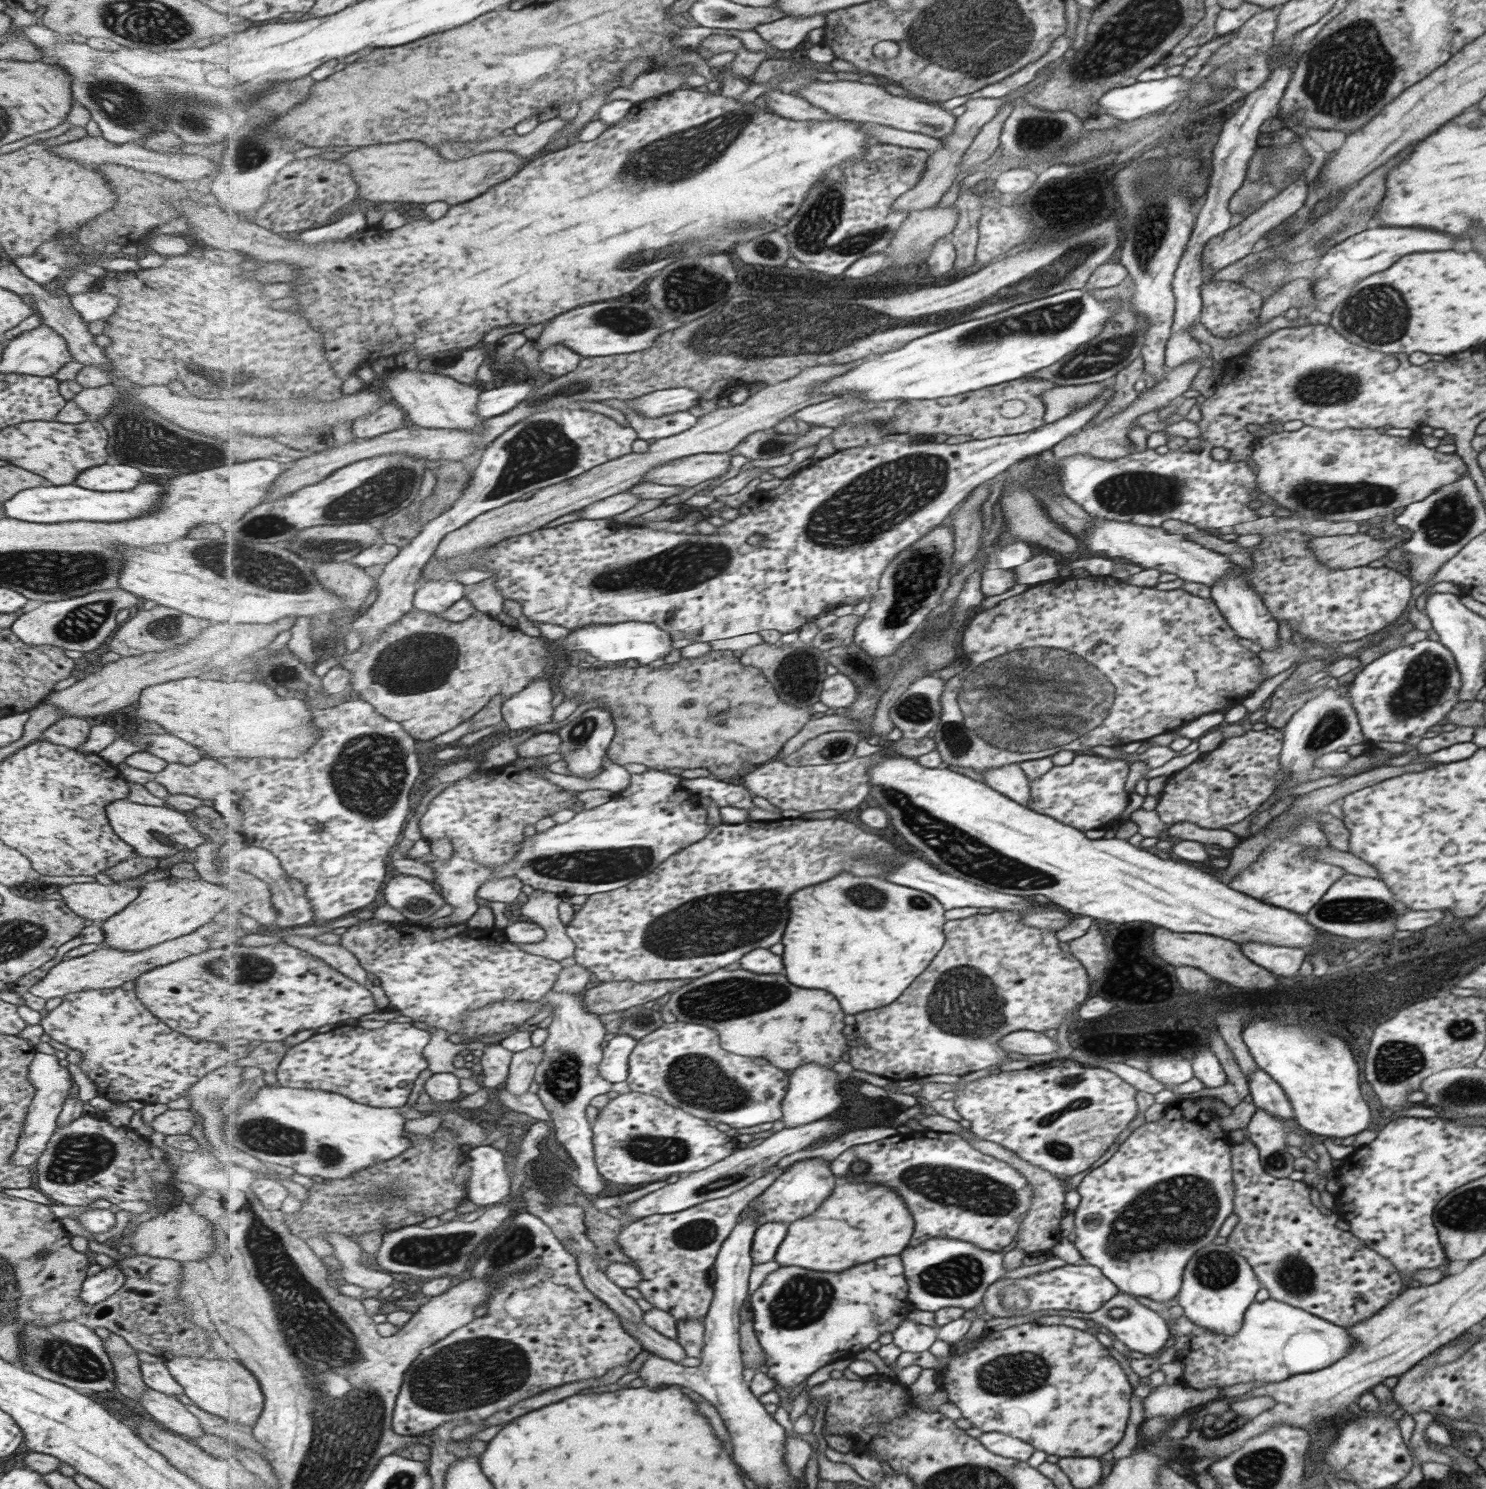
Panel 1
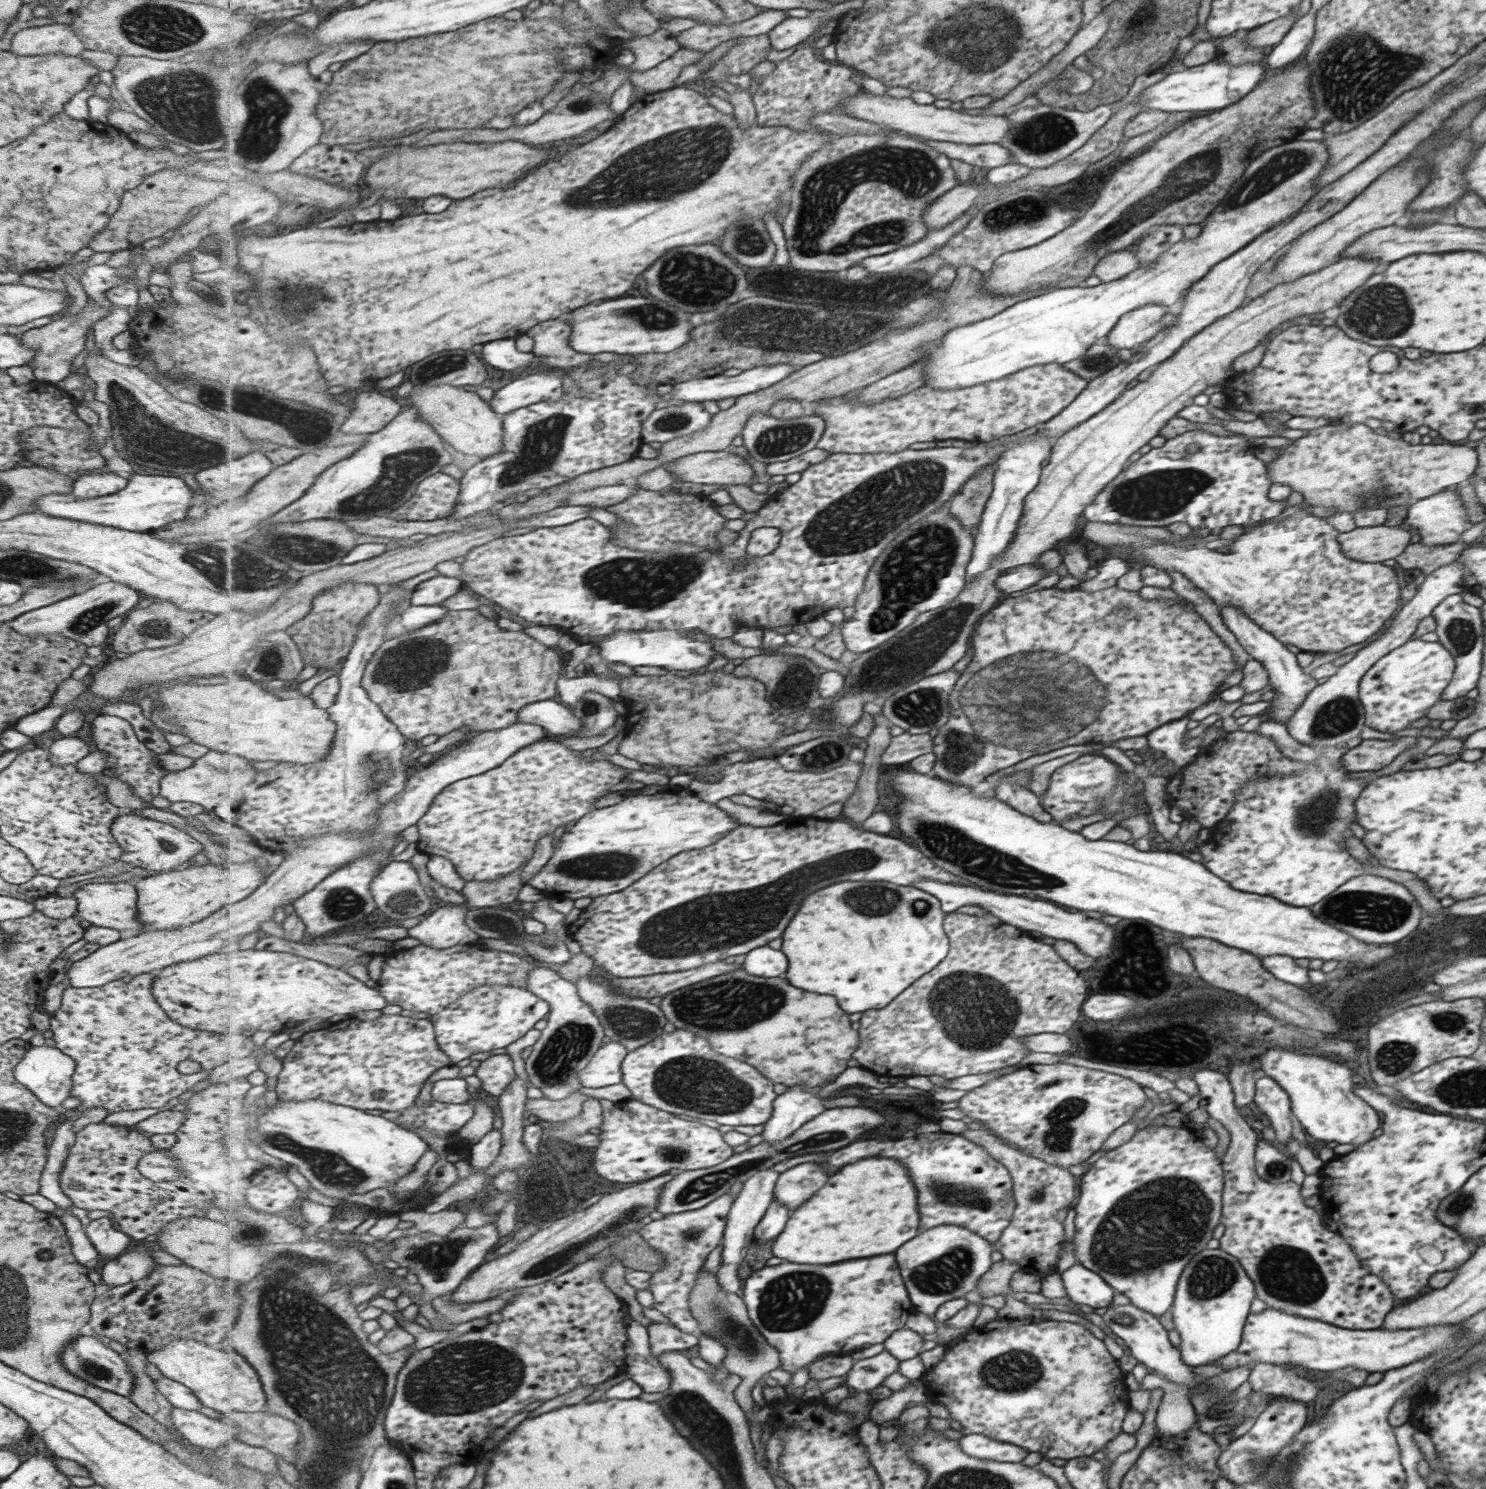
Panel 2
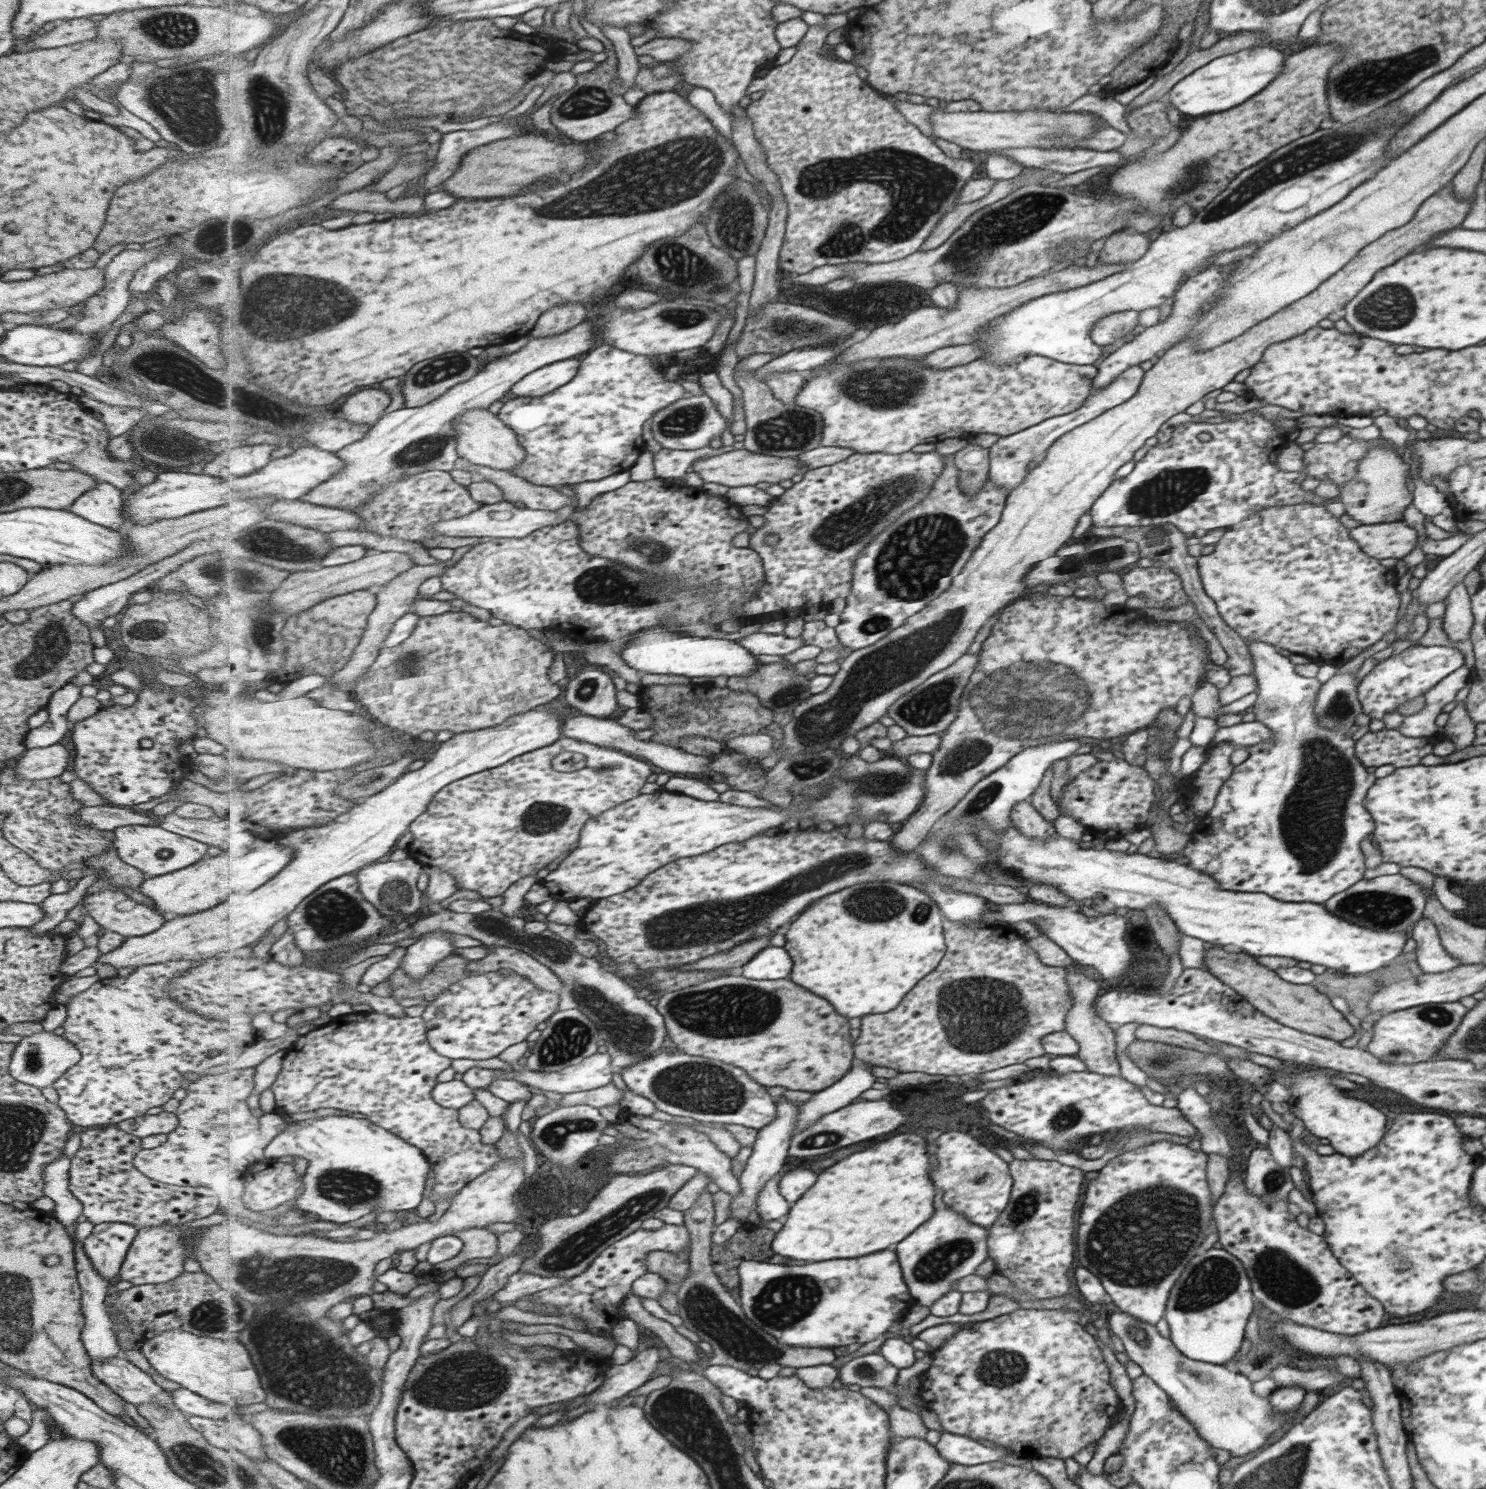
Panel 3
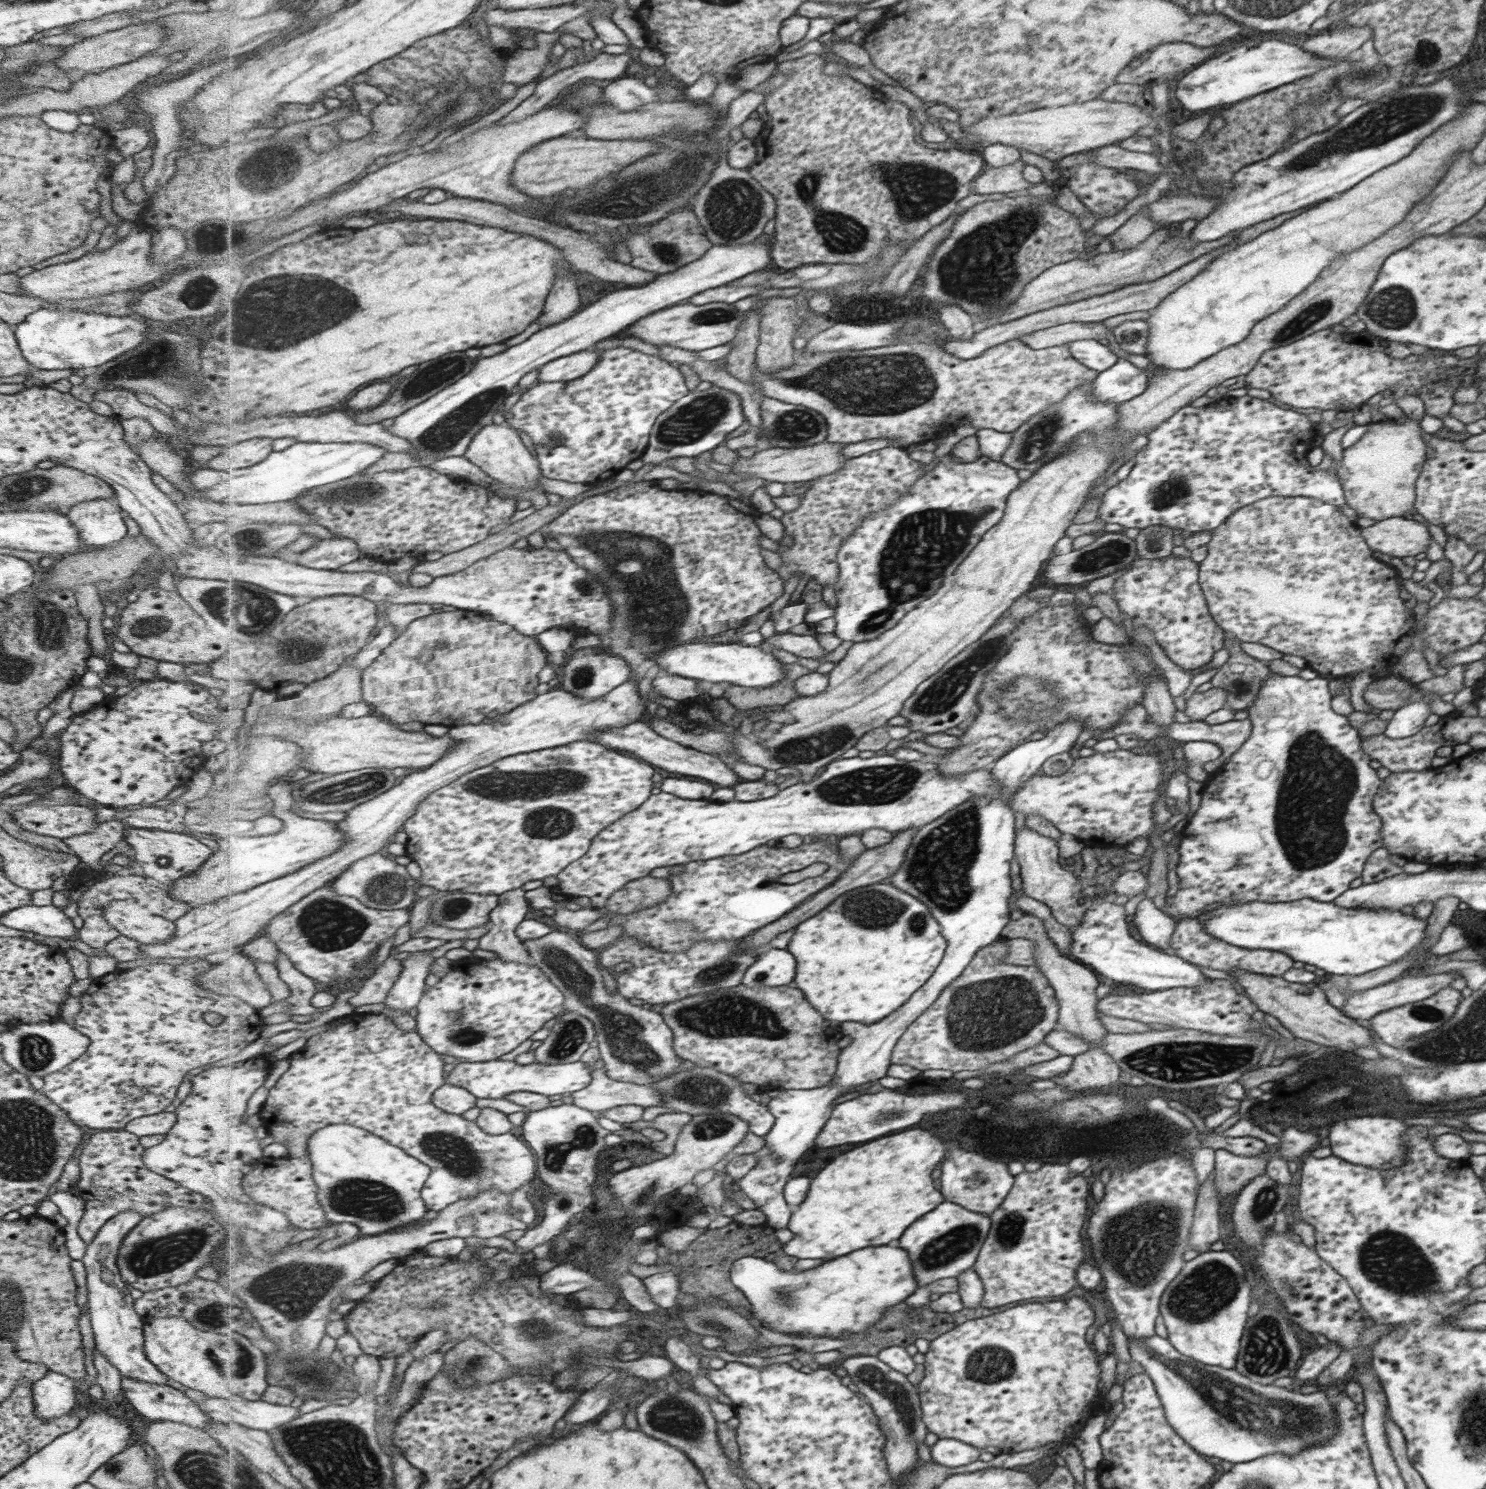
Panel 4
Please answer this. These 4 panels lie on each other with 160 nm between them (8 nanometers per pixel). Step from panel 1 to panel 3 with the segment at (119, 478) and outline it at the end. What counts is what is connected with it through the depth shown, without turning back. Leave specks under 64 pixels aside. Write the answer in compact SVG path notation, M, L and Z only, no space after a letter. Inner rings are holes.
M97 481L93 488L79 495L67 509L90 523L114 531L127 526L121 514L121 491L103 481Z

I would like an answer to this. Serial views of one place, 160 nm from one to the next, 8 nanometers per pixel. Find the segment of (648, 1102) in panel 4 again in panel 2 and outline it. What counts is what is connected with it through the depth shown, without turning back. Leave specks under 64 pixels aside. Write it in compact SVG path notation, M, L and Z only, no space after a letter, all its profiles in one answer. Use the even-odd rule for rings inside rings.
M582 1091L572 1094L563 1100L551 1100L543 1096L538 1099L529 1099L526 1110L539 1119L549 1121L565 1121L577 1118L582 1112L584 1102L593 1096L587 1096Z

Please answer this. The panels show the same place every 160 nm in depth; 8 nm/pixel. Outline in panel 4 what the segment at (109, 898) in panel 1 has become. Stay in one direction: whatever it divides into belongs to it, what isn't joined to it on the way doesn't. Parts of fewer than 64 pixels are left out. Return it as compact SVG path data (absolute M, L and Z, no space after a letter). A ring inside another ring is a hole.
M131 899L107 903L103 917L119 935L131 938L141 945L165 942L175 932L173 922L156 915L140 914Z

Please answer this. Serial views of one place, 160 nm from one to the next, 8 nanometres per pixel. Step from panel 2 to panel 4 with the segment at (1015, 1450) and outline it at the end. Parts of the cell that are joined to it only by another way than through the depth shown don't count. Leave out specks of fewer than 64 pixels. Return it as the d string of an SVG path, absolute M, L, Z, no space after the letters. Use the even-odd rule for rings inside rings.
M952 1438L937 1439L930 1446L930 1458L937 1464L957 1471L957 1466L978 1464L980 1449Z

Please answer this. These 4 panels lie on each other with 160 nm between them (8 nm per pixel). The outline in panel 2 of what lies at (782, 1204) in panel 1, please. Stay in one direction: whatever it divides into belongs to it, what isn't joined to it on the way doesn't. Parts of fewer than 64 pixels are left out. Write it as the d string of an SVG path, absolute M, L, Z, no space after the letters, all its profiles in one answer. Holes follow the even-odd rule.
M811 1162L780 1173L780 1179L776 1182L776 1201L791 1210L803 1206L829 1182L829 1174L825 1170Z

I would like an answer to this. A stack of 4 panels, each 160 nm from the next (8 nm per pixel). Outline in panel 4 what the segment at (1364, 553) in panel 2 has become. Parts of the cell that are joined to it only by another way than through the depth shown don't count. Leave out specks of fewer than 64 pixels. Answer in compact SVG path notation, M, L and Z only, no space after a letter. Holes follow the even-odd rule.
M1395 516L1375 521L1371 526L1361 528L1369 548L1391 557L1421 557L1431 536L1427 527L1413 519Z

